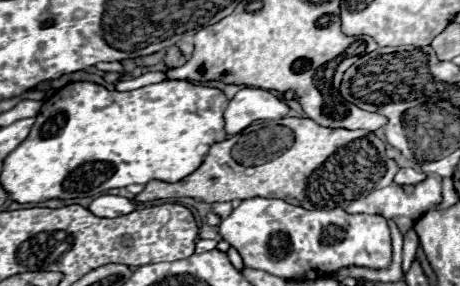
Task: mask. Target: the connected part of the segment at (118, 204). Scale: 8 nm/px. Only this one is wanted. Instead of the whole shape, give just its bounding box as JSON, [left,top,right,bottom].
[89,195,135,217]

